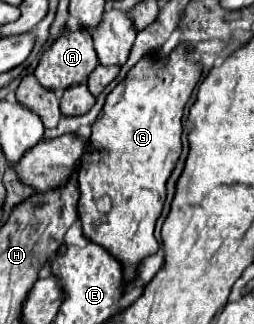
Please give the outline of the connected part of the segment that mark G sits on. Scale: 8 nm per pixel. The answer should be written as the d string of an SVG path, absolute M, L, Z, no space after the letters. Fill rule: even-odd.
M176 47L170 55L170 61L162 67L156 65L154 59L146 57L134 69L130 69L124 81L120 81L110 91L102 109L104 115L92 125L88 151L84 153L78 169L78 215L84 227L84 235L88 235L88 239L94 243L104 245L122 263L124 283L134 281L138 275L138 265L160 249L158 241L154 241L154 223L164 207L166 179L170 177L174 163L182 151L182 113L192 95L192 89L200 79L200 71L202 67L198 63L186 61L184 47ZM104 195L108 195L112 201L112 209L108 213L100 213L96 209L96 201L100 201Z

